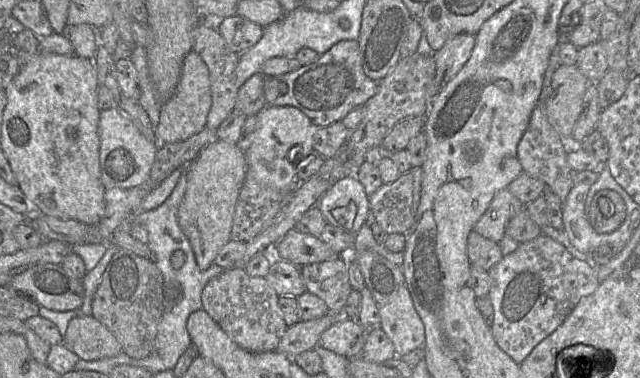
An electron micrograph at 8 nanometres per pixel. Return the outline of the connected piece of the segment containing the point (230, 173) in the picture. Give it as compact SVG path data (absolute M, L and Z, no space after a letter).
M220 139L205 146L194 160L185 166L186 189L178 208L178 224L189 240L200 270L214 264L220 249L230 240L235 206L247 172L244 152L236 144Z

